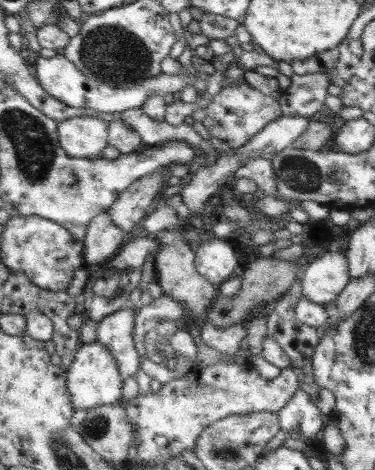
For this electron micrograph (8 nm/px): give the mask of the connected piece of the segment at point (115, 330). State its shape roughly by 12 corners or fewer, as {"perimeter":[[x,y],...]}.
{"perimeter":[[128,305],[96,322],[95,341],[111,352],[124,379],[141,364]]}

